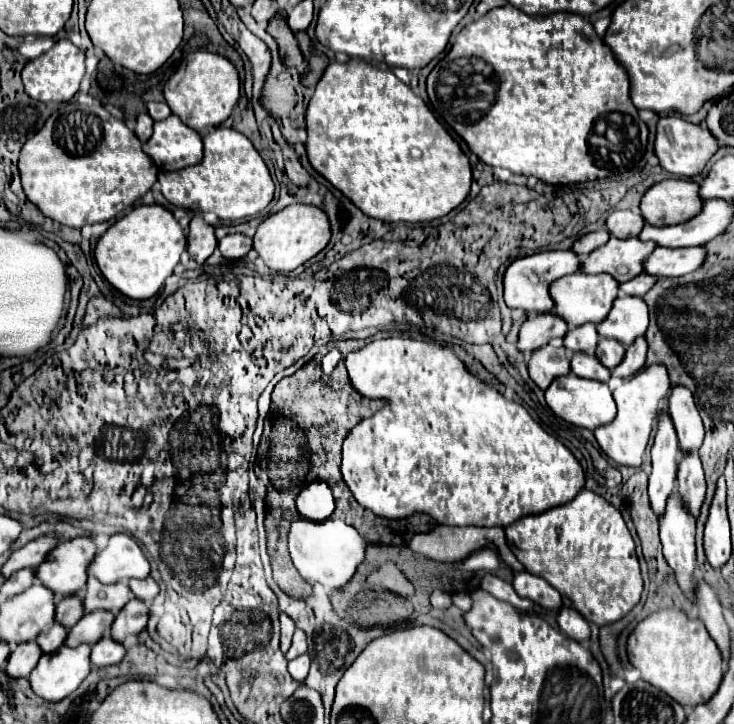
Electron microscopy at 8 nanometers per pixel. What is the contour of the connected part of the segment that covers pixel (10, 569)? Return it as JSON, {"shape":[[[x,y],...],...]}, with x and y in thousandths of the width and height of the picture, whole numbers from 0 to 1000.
{"shape":[[[67,736],[61,742],[53,742],[53,744],[42,747],[42,750],[37,750],[34,756],[29,756],[29,758],[23,758],[23,761],[15,764],[15,769],[10,772],[10,778],[1,783],[1,794],[7,800],[12,800],[15,791],[20,791],[26,786],[37,786],[37,783],[45,786],[45,783],[50,783],[59,775],[59,769],[64,769],[64,764],[78,750],[80,750],[80,742],[75,736]]]}

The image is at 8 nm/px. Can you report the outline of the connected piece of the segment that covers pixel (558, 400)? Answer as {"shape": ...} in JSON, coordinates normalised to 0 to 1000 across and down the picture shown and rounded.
{"shape":[[[775,515],[770,521],[759,521],[743,540],[743,554],[751,562],[751,568],[764,576],[772,584],[781,584],[786,590],[797,593],[813,593],[819,587],[827,587],[838,579],[838,554],[832,548],[832,537],[824,529],[816,526],[800,526],[794,521],[786,521],[783,515]]]}

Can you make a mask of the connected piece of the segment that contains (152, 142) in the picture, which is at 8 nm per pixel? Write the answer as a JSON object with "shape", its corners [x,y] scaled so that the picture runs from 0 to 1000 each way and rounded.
{"shape":[[[241,159],[211,167],[208,186],[195,198],[195,209],[208,220],[217,236],[241,236],[268,228],[277,220],[277,189],[249,173]]]}

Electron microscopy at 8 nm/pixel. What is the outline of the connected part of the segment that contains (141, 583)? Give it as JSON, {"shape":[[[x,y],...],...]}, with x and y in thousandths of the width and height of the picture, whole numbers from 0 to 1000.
{"shape":[[[198,797],[198,800],[178,800],[176,802],[176,814],[178,819],[192,827],[195,833],[206,833],[208,825],[217,819],[217,808],[206,800],[206,797]]]}

